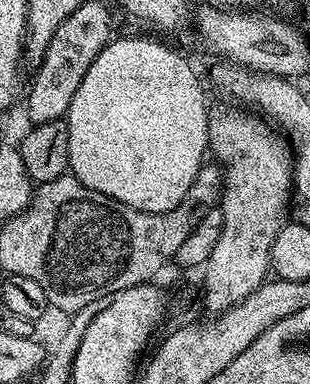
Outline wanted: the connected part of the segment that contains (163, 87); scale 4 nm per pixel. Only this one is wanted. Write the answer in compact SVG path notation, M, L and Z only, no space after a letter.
M113 38L101 51L98 57L86 69L86 77L82 77L82 85L78 85L78 93L74 93L74 101L70 101L70 109L66 116L68 124L68 166L71 174L82 185L110 197L114 201L122 201L122 205L130 205L135 211L146 213L166 213L174 209L186 197L190 185L198 177L200 168L205 166L208 151L208 116L210 106L204 100L204 87L196 76L196 71L175 51L156 39L119 39Z

